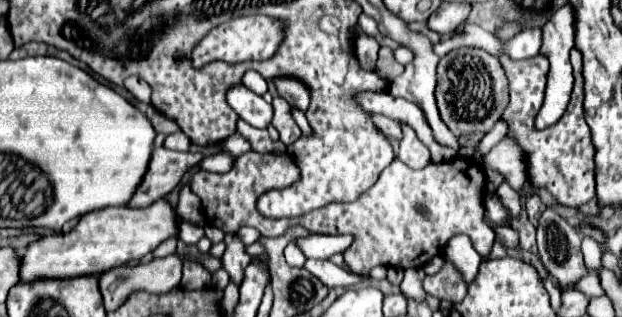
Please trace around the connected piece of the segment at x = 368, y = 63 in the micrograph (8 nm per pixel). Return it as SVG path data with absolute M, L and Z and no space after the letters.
M360 34L360 38L356 40L356 56L358 56L358 62L362 62L362 68L365 70L375 69L379 50L380 45L370 36Z

